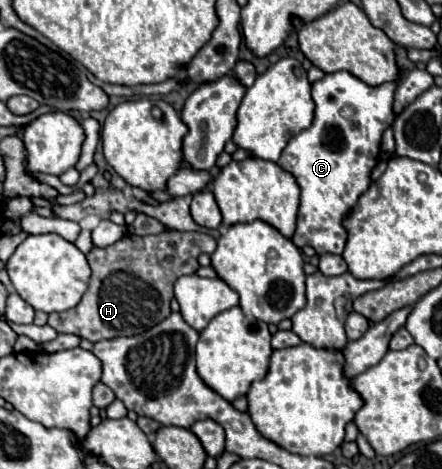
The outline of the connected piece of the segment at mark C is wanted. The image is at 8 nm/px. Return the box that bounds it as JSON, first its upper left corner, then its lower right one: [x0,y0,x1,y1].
[279,71,397,255]

